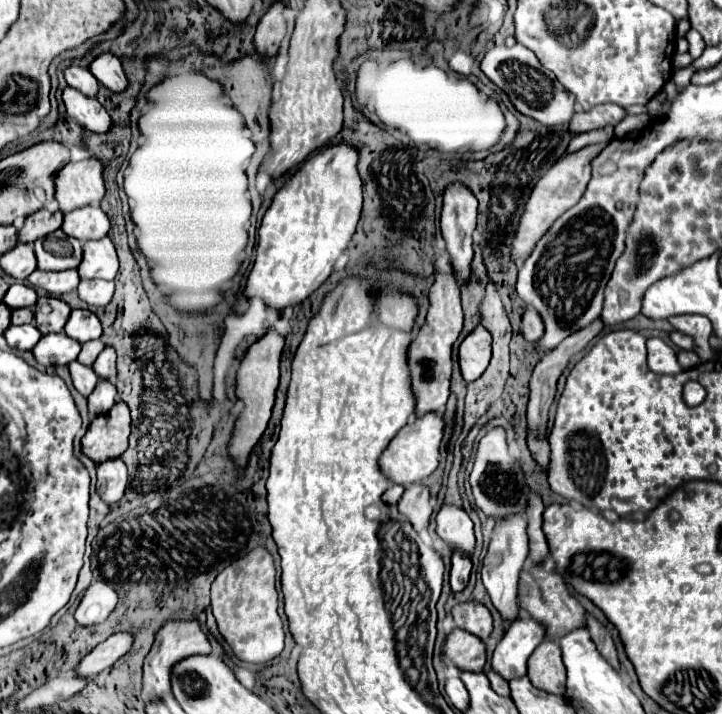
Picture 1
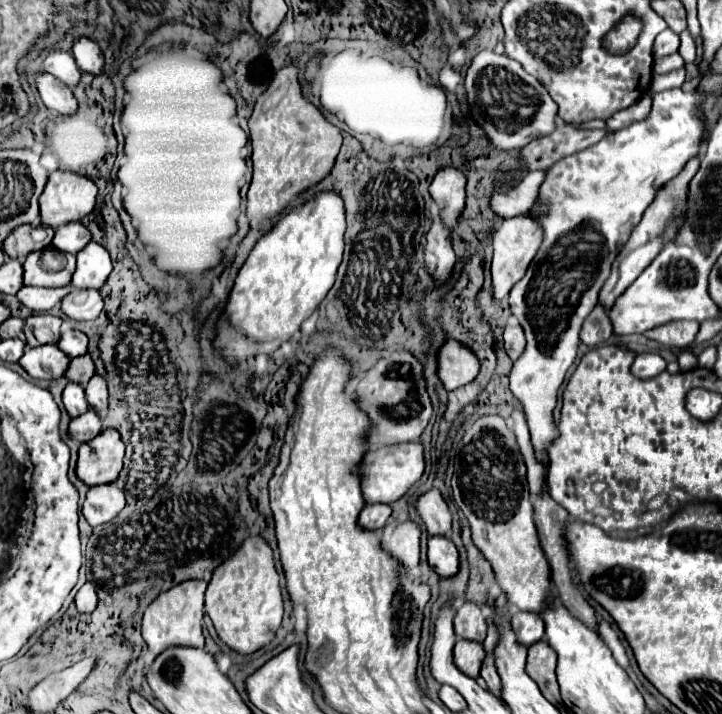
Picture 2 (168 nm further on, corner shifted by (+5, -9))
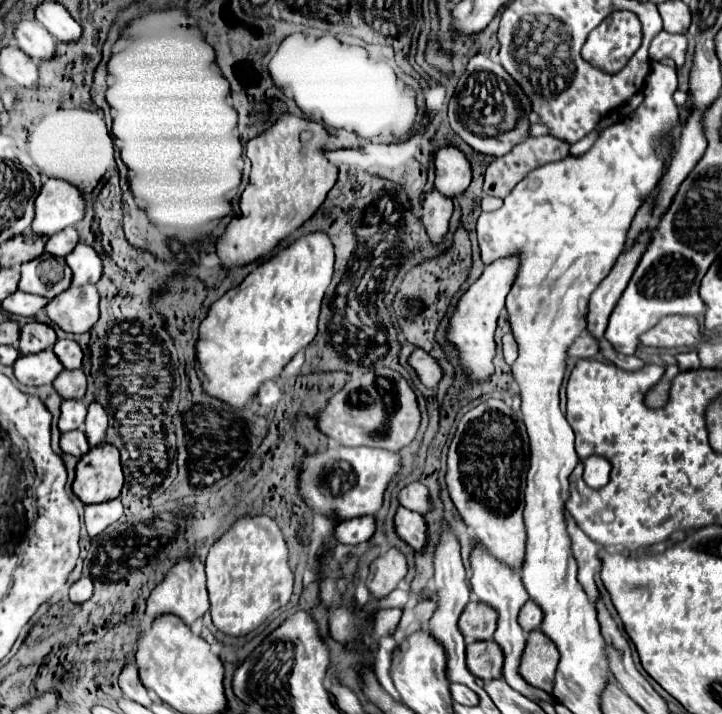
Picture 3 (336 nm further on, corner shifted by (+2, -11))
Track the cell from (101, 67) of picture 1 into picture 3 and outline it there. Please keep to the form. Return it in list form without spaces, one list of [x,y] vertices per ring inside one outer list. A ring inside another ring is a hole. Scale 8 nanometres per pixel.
[[[43,2],[35,12],[37,20],[55,36],[59,42],[79,42],[81,24],[71,18],[71,14],[57,2]]]

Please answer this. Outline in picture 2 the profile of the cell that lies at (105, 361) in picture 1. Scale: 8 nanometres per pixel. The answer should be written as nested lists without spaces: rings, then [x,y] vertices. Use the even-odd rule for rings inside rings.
[[[94,374],[86,386],[86,400],[88,400],[90,408],[96,410],[96,414],[100,414],[102,418],[106,416],[106,412],[108,412],[108,388],[106,388],[106,380],[100,378],[98,374]]]

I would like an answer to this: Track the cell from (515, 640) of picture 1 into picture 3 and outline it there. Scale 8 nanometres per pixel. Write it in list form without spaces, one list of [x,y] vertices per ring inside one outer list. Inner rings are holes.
[[[529,600],[529,602],[521,608],[521,612],[519,612],[519,624],[521,624],[521,628],[523,628],[525,632],[533,632],[533,630],[537,630],[537,628],[541,626],[541,622],[543,622],[543,612],[541,612],[541,608],[535,606],[533,600]]]

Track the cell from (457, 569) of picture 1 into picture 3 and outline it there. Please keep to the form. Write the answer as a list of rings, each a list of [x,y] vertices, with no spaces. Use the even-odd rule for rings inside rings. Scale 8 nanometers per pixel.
[[[399,508],[397,516],[395,516],[395,524],[397,524],[397,534],[409,544],[413,546],[417,552],[423,552],[427,546],[427,536],[429,536],[429,528],[427,522],[421,514],[411,512],[407,508]]]

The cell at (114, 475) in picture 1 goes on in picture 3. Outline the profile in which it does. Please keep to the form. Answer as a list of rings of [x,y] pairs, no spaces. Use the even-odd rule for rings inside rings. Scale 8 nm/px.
[[[119,498],[101,502],[101,504],[87,504],[85,526],[87,526],[89,536],[97,536],[105,528],[109,528],[113,522],[117,522],[121,516],[123,516],[123,504]]]

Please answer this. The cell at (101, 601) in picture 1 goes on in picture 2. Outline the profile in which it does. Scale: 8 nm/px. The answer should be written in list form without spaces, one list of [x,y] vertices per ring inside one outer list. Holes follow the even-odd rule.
[[[86,582],[86,584],[78,590],[74,602],[76,602],[76,608],[78,608],[80,612],[86,612],[86,614],[92,612],[92,610],[96,608],[96,604],[98,604],[98,596],[96,596],[94,586]]]

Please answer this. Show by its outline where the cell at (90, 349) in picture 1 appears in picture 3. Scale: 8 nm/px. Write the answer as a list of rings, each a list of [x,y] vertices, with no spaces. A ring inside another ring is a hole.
[[[63,370],[55,382],[53,382],[55,390],[61,394],[61,398],[73,398],[73,400],[81,400],[87,392],[87,376],[85,372],[79,370]]]

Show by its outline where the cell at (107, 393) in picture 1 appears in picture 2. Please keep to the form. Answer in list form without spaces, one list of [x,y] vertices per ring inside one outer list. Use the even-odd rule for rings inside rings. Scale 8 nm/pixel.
[[[88,410],[86,414],[70,420],[68,424],[68,436],[78,442],[90,442],[100,434],[100,430],[102,430],[102,418],[94,410]]]

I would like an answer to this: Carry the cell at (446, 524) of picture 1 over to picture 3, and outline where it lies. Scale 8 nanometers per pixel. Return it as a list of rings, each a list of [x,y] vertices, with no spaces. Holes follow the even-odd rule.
[[[413,482],[407,488],[403,488],[399,494],[399,502],[401,502],[401,506],[405,506],[413,512],[419,512],[419,514],[429,514],[433,510],[429,488],[423,486],[421,482]]]

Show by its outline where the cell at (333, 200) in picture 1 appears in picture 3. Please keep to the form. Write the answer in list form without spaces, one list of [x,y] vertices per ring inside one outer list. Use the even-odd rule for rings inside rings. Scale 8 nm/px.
[[[327,232],[305,234],[297,242],[281,248],[275,256],[261,262],[247,278],[225,296],[221,296],[201,322],[197,340],[197,362],[205,372],[209,384],[207,392],[233,408],[243,408],[245,402],[259,390],[265,380],[277,378],[287,362],[305,348],[317,334],[317,318],[321,300],[331,284],[335,268],[335,252]]]

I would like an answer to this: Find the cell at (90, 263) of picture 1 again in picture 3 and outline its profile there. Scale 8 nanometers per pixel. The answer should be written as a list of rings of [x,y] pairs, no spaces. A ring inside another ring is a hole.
[[[77,244],[65,260],[73,270],[73,286],[97,284],[99,276],[103,276],[103,262],[99,254],[87,244]]]

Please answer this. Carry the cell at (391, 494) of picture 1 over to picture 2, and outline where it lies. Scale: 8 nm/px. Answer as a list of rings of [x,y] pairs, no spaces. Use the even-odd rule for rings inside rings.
[[[366,504],[358,516],[358,524],[364,530],[380,530],[388,518],[390,518],[388,504]]]

